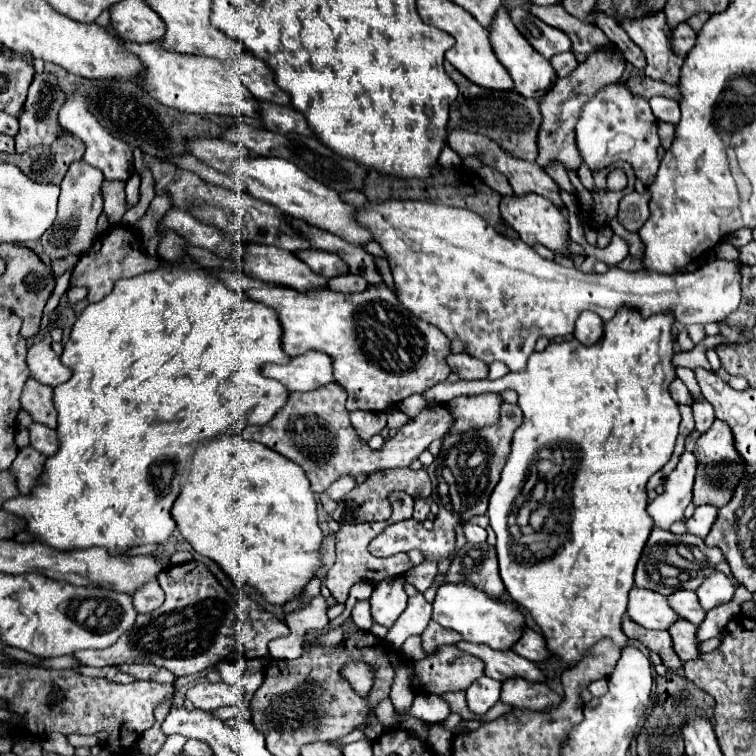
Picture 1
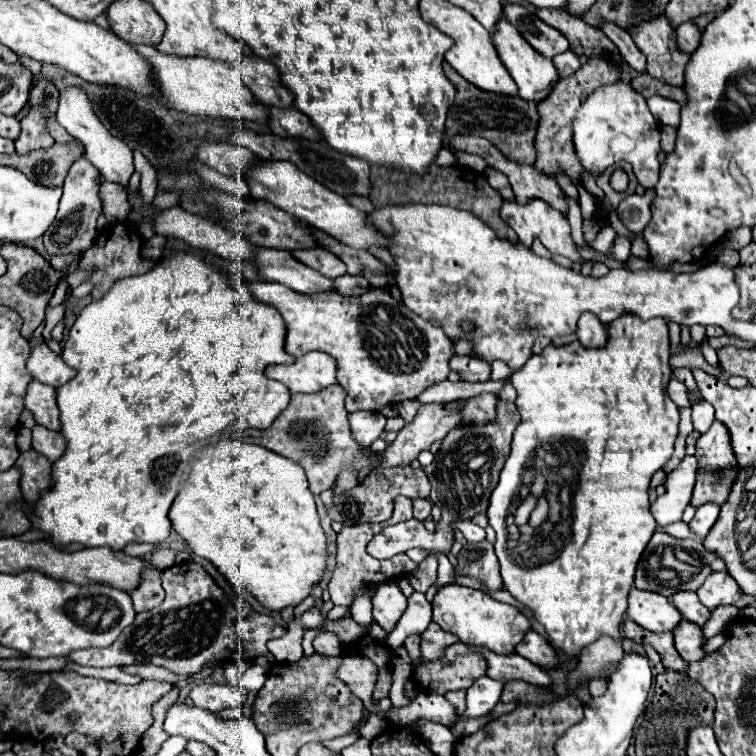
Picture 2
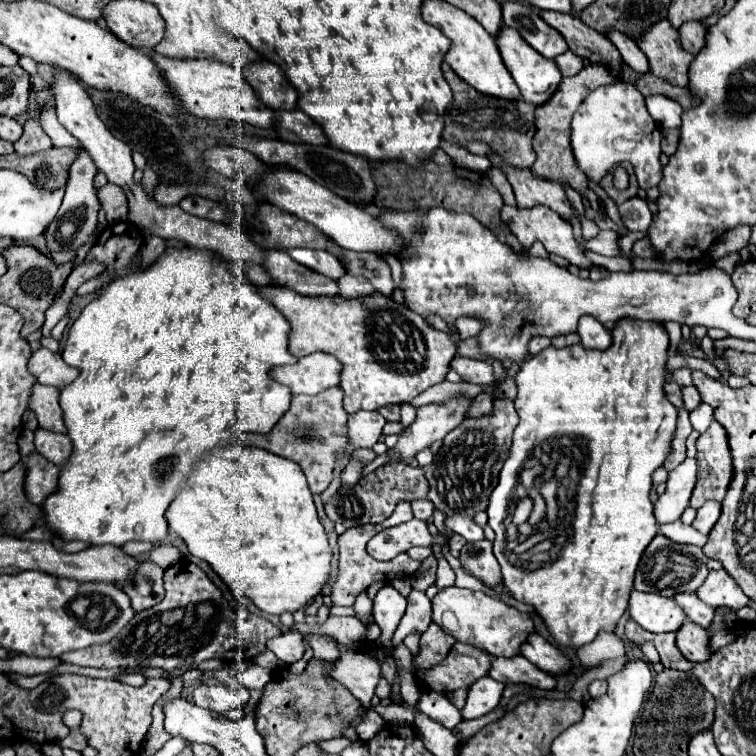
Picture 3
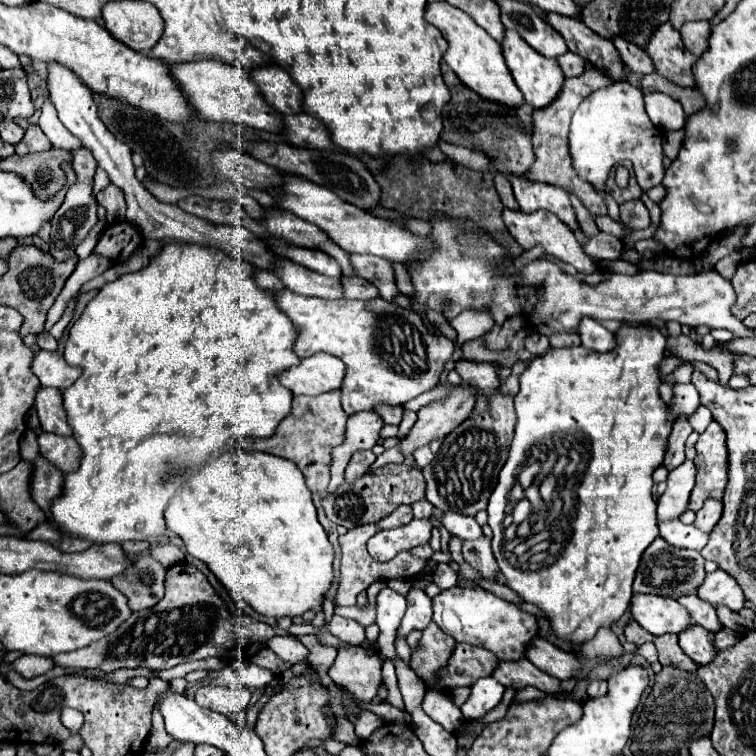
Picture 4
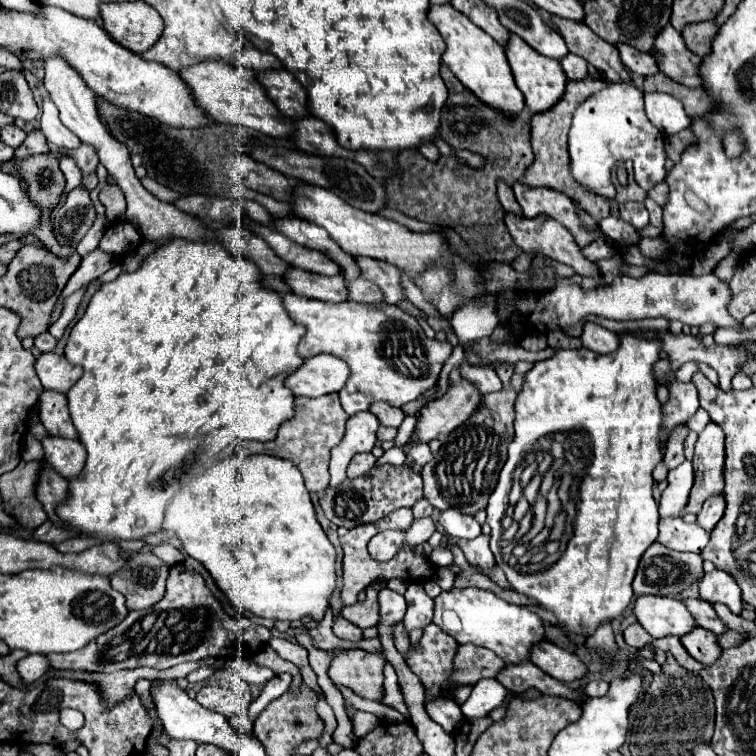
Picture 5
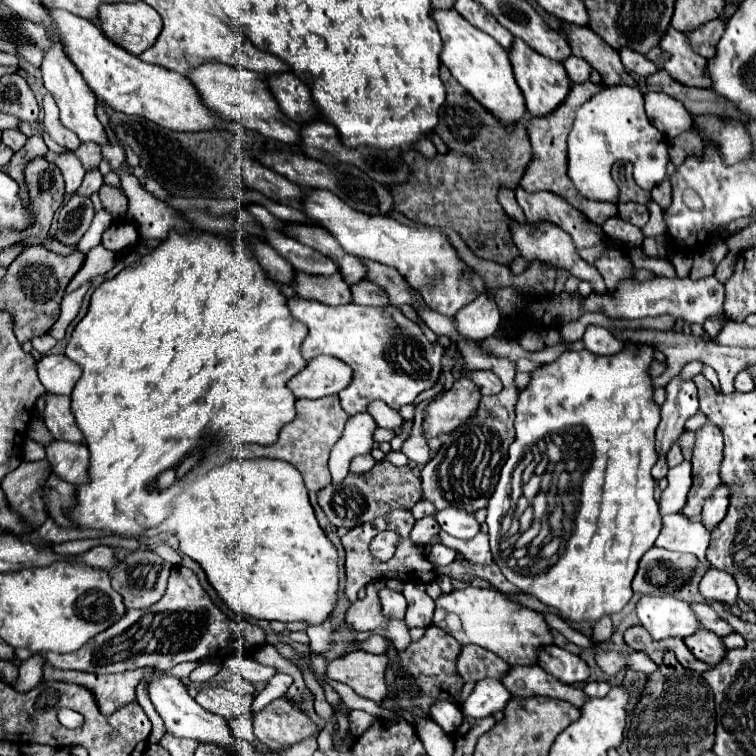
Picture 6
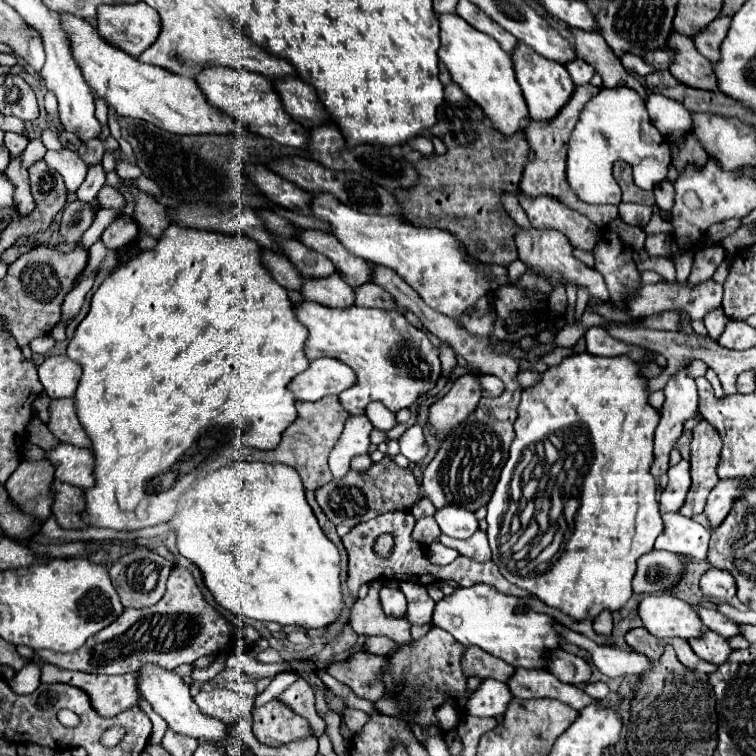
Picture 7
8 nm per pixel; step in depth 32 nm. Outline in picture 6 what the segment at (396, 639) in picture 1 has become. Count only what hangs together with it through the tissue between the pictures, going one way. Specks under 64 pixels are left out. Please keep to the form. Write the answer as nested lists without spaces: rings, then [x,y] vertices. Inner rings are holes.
[[[406,582],[402,594],[408,602],[408,612],[406,612],[406,618],[404,618],[406,626],[408,628],[424,628],[424,626],[432,624],[434,600],[426,594],[424,584]]]

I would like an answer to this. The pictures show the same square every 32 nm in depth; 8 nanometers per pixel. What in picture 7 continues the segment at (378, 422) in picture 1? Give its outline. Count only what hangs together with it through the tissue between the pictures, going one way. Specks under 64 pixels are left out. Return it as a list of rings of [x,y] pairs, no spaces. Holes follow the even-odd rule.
[[[366,414],[350,416],[346,420],[344,432],[330,452],[330,472],[336,480],[344,478],[344,474],[350,470],[350,460],[354,456],[368,452],[372,430],[374,426],[370,418],[366,418]]]

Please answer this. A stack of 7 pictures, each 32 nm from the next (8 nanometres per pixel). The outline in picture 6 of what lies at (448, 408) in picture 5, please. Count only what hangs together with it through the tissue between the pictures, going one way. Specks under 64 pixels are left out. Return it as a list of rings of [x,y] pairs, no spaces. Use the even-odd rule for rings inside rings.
[[[462,376],[454,386],[440,398],[432,400],[424,410],[422,434],[426,440],[450,434],[458,428],[472,412],[476,412],[480,402],[480,390],[472,380]]]

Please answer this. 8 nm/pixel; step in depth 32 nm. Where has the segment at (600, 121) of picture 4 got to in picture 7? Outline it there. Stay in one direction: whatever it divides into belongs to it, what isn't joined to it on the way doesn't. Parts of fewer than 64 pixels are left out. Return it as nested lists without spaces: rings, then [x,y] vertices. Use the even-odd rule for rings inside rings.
[[[628,86],[602,88],[582,108],[568,142],[566,176],[580,200],[590,204],[620,204],[620,186],[612,178],[612,164],[624,160],[634,168],[634,182],[642,190],[656,188],[668,172],[670,146],[650,122],[644,100]]]

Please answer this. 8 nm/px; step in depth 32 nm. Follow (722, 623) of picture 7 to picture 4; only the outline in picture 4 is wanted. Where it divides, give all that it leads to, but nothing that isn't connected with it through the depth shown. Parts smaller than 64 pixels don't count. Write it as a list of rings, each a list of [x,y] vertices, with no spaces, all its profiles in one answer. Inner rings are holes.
[[[696,594],[680,596],[678,602],[688,610],[694,624],[700,624],[702,628],[706,628],[710,632],[718,632],[722,628],[722,624],[718,622],[718,616],[716,616],[716,608],[704,600],[700,600]]]

